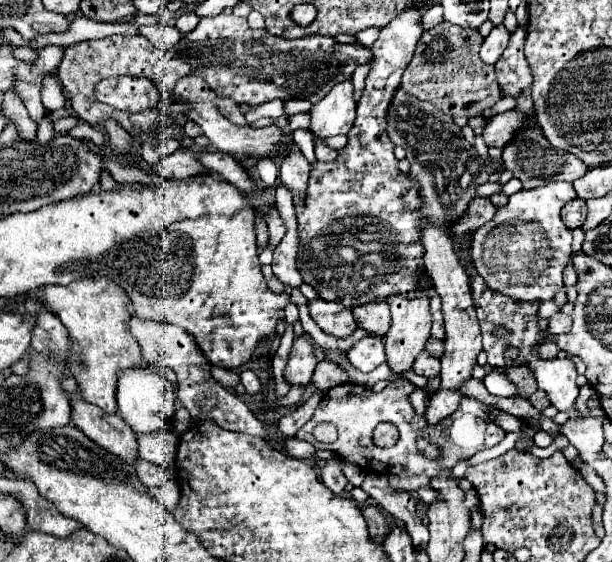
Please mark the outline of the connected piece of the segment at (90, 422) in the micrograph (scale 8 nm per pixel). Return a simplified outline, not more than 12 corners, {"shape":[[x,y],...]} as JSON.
{"shape":[[72,396],[72,424],[126,462],[138,460],[136,434],[120,414]]}

